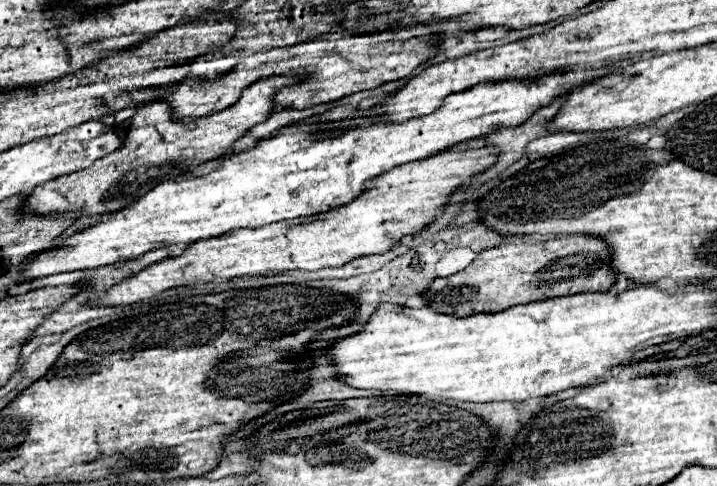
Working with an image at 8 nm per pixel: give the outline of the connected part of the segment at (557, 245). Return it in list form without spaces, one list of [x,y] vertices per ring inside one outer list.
[[[570,234],[570,236],[552,236],[544,242],[524,242],[524,244],[502,244],[498,248],[490,248],[476,256],[476,260],[466,266],[464,270],[448,276],[448,278],[436,278],[430,288],[424,292],[424,298],[428,300],[428,308],[442,314],[454,314],[454,316],[470,316],[476,312],[502,312],[506,308],[512,308],[516,304],[528,304],[528,302],[540,302],[548,298],[558,296],[572,296],[580,292],[606,292],[616,276],[610,268],[610,252],[600,238],[590,238],[584,234]]]

